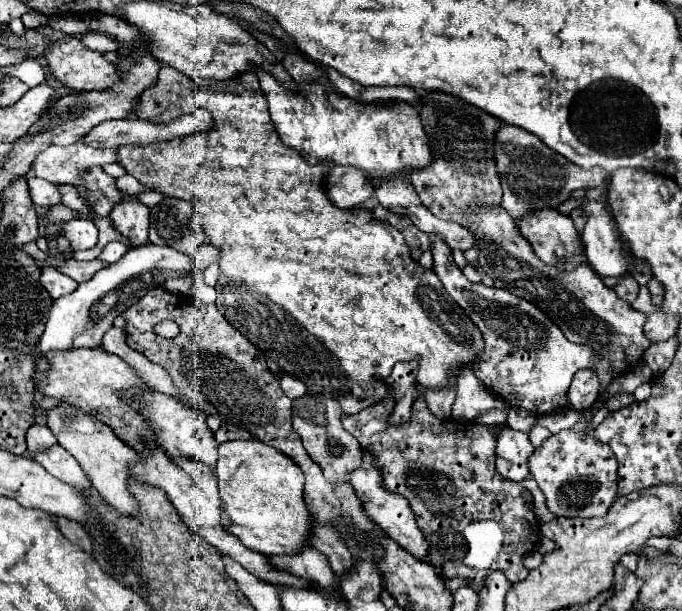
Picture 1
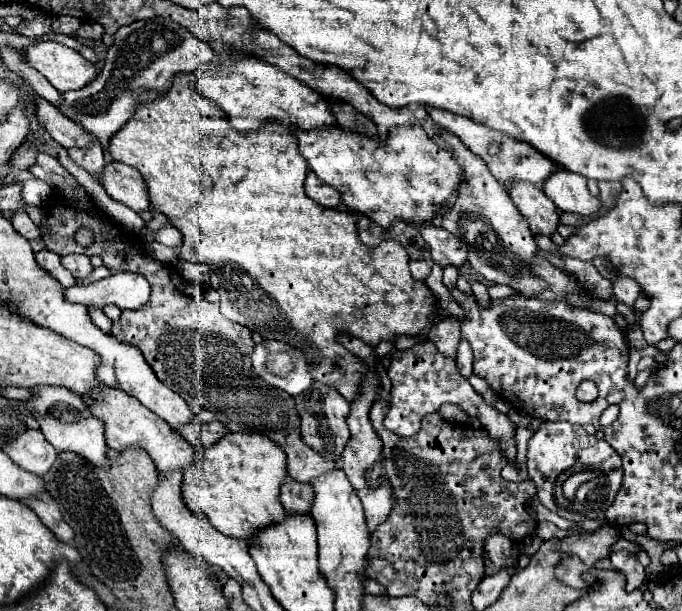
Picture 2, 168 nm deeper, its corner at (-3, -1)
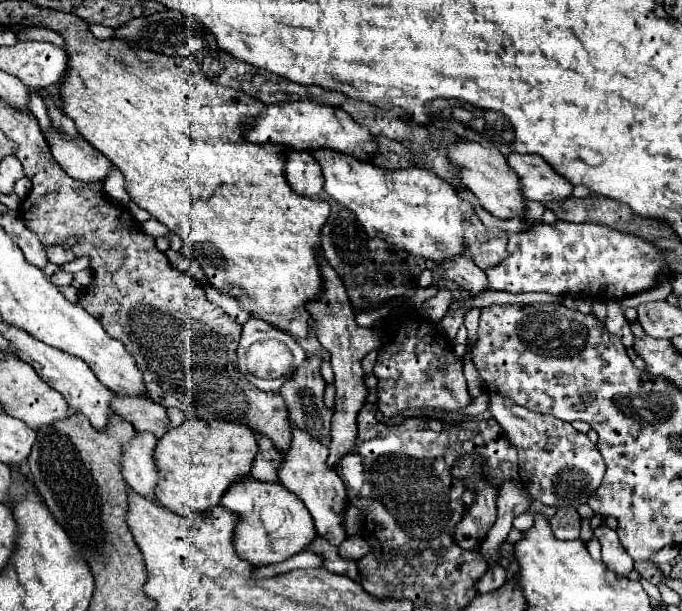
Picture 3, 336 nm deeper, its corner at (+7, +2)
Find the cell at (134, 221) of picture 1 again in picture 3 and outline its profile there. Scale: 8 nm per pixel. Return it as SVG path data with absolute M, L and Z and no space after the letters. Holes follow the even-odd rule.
M50 127L50 131L46 133L46 141L52 157L72 179L90 183L108 177L112 163L86 139L66 137L58 129Z

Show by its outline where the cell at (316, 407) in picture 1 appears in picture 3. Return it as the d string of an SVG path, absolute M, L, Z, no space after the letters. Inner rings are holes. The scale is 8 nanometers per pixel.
M310 355L306 359L306 363L300 365L292 373L292 377L280 389L280 395L286 401L290 423L292 425L298 425L302 431L310 433L314 439L320 439L322 435L328 435L330 433L330 421L332 421L332 411L328 411L326 405L324 405L324 389L326 389L326 383L324 383L324 379L320 375L320 363L322 363L322 357L320 355Z

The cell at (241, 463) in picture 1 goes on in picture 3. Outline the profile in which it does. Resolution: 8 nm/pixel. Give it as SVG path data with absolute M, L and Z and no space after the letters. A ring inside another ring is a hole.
M186 419L180 427L170 429L158 439L154 449L154 463L158 465L158 485L154 495L160 505L180 515L198 515L200 511L218 505L226 489L250 475L250 463L258 451L256 437L246 425L230 421L202 421Z

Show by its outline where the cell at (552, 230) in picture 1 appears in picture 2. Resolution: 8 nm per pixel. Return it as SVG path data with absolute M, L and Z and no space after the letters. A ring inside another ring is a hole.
M516 184L516 188L512 188L508 194L528 222L532 234L552 236L558 232L560 218L556 206L542 188L536 188L534 184Z

